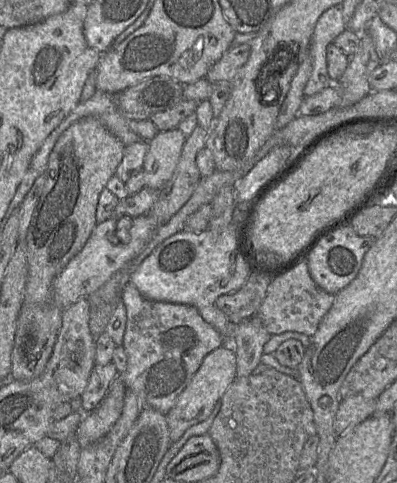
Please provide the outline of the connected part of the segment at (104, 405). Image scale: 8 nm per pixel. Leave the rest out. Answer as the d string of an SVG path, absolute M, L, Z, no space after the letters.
M117 375L100 405L95 410L84 413L74 430L73 435L81 448L99 440L110 431L122 413L124 396L125 385Z

